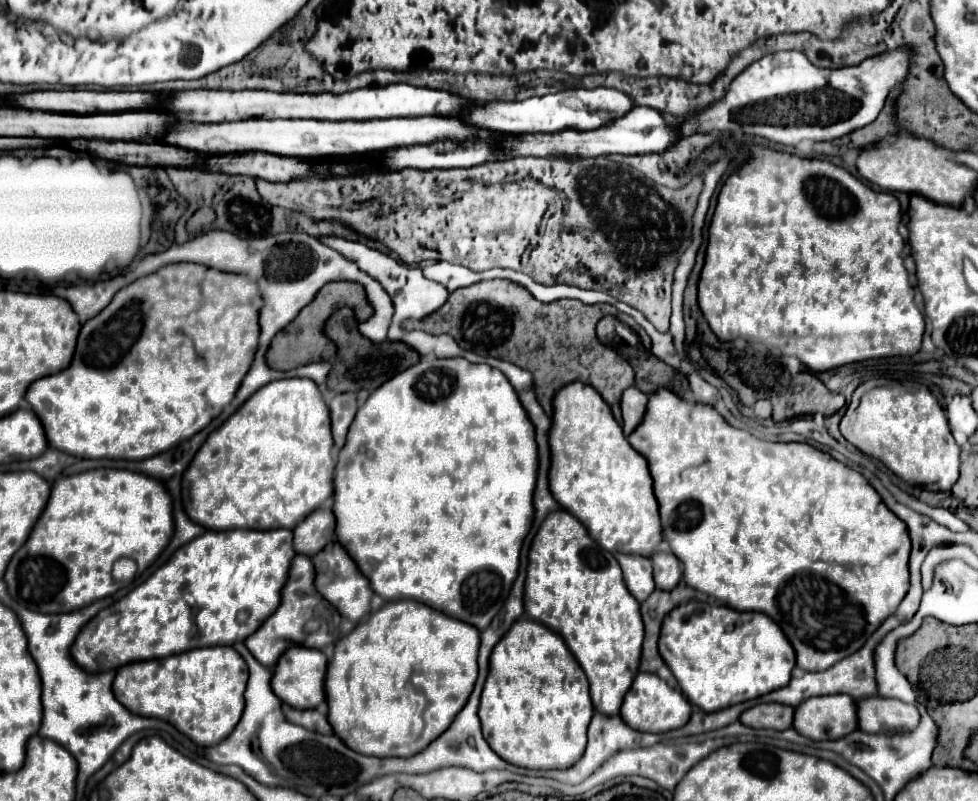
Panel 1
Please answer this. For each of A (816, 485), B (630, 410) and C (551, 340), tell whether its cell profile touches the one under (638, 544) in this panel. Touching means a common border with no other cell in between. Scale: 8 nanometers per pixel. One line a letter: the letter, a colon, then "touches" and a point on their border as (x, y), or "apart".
A: touches (652, 485)
B: touches (623, 431)
C: touches (595, 390)

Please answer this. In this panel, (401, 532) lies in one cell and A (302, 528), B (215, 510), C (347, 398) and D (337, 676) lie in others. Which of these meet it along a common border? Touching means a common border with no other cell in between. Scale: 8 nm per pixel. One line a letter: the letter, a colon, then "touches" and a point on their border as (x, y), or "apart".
A: touches (335, 522)
B: touches (333, 475)
C: touches (349, 429)
D: touches (438, 610)

